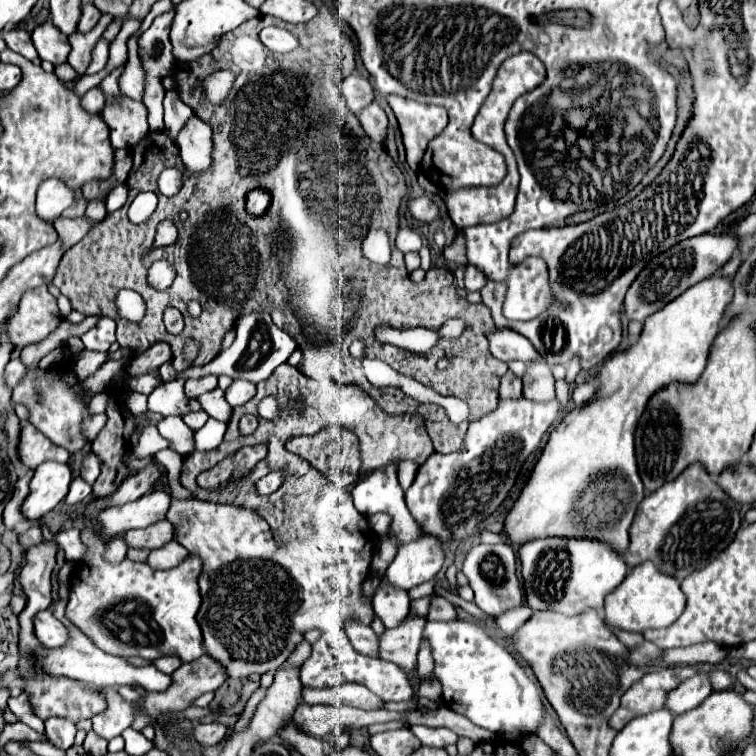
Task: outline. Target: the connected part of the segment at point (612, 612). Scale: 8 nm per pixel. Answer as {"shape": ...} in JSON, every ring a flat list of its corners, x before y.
{"shape":[[646,562,646,564,640,564,638,568,632,568,626,574,624,582,606,596,604,622,610,628,642,634,644,630,650,630,650,628,670,626,684,612,684,604,686,604,686,596,682,596,680,582,674,580,672,576,662,576,662,572,654,568,654,564]]}

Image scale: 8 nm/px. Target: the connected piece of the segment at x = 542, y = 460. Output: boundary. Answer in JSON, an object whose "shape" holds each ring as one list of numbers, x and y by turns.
{"shape":[[710,276,710,280,702,280,702,284,696,284,694,288,690,288,690,292,684,292,682,296,678,296,678,300,672,300,670,304,666,304,666,308,650,316,636,344,616,352,612,358,604,362,604,366,598,370,600,384,596,396,588,404,576,406,572,412,568,412,562,418,558,426,552,428,550,438,530,474,530,480,526,482,518,500,506,514,502,534,512,544,526,544,530,540,552,538,552,536,588,538,588,540,600,540,608,544,620,556,626,552,628,528,634,520,638,504,644,500,644,486,638,476,636,456,634,456,636,424,646,408,646,402,658,390,674,382,680,384,698,382,708,360,708,350,720,332,722,318,726,306,732,300,732,294,734,288,730,288,730,278]]}

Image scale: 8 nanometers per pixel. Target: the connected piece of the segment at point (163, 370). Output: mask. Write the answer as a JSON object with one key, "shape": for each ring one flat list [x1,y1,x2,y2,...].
{"shape":[[254,312,254,314,248,314,248,316,242,316,238,322,236,322,236,340,232,342,230,348,222,350,210,364,206,366,190,366,188,370,177,372,170,361,160,366,159,373,164,382,170,382,179,378,202,378,202,376,208,376,208,374,214,374,214,376,220,376,220,374,228,374,232,378,244,378,244,380,250,380,250,382,262,382,266,380,280,364,284,364,290,354,298,348,298,344,284,332,280,330,268,312]]}

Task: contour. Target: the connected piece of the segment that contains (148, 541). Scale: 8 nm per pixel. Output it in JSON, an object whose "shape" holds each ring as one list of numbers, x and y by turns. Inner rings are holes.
{"shape":[[168,520,156,522,142,530,130,530,124,534,130,548,150,548,156,550,174,538,174,526]]}

